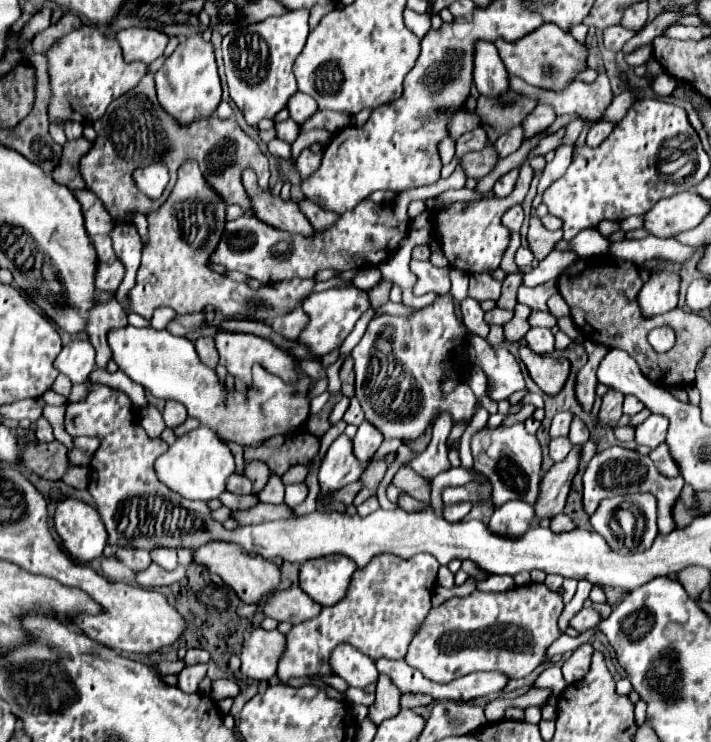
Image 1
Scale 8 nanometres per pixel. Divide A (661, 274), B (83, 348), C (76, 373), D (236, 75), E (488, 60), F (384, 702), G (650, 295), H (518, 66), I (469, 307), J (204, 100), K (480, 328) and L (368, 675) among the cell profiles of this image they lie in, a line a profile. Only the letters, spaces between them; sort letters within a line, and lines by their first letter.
A G
B C
D
E
F
H
I K
J
L

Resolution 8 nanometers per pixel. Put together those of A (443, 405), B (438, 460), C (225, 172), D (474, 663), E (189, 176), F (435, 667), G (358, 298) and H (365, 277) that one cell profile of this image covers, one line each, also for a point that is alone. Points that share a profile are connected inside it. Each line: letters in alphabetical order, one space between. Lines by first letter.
A
B
C
D F
E
G
H

